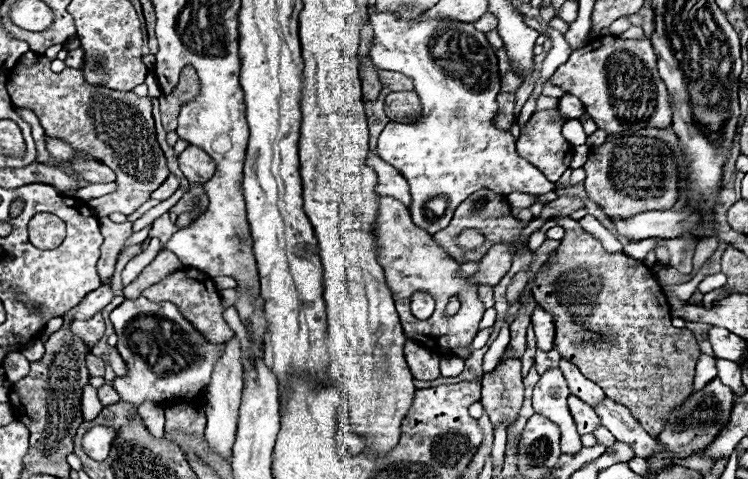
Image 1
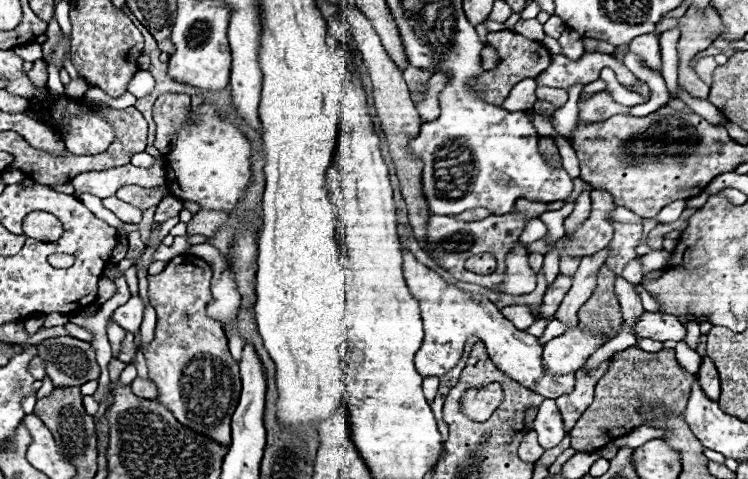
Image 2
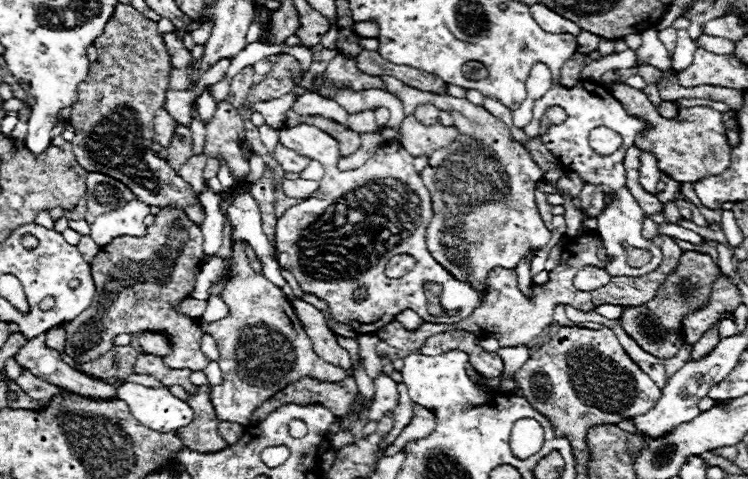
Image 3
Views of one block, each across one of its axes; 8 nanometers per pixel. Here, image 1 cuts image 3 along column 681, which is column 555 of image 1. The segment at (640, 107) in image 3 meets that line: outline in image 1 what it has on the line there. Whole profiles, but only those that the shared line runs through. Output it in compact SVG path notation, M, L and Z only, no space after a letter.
M556 108L554 110L536 110L516 142L518 154L524 160L528 160L530 164L538 166L550 182L558 182L558 178L568 170L570 160L572 160L572 147L567 140L564 140L562 132L560 132L562 122L566 122L566 120L558 114Z

